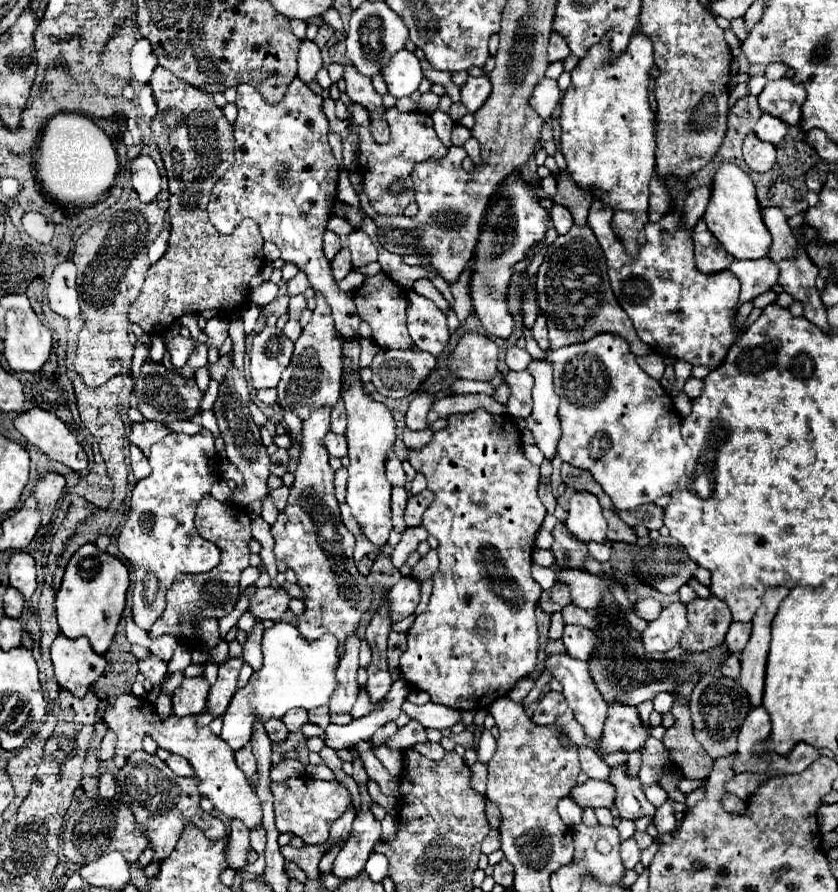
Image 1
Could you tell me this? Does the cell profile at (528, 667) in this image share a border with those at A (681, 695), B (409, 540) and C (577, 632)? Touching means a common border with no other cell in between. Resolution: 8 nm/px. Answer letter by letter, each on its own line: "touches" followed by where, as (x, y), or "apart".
A: apart
B: touches (425, 528)
C: apart

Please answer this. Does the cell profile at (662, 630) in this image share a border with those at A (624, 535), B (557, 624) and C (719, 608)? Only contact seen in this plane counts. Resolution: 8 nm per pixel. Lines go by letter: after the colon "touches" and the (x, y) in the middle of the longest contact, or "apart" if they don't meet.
A: apart
B: apart
C: touches (687, 624)

